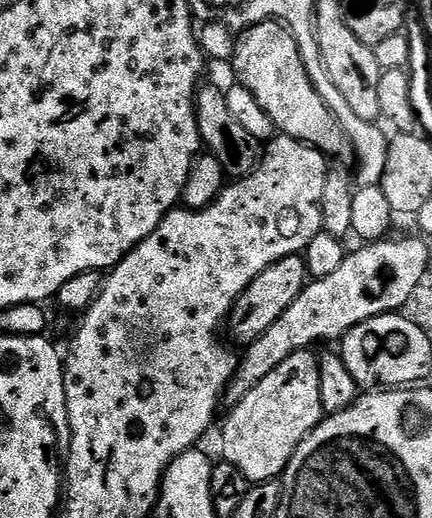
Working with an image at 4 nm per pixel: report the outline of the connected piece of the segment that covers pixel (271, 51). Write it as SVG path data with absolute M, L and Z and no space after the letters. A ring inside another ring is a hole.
M263 21L243 30L236 37L236 50L230 68L236 72L238 84L258 99L262 111L270 115L274 127L283 136L313 145L317 151L332 159L349 156L348 137L330 107L322 103L322 95L314 91L314 83L310 83L298 43L287 25L281 25L278 21Z

